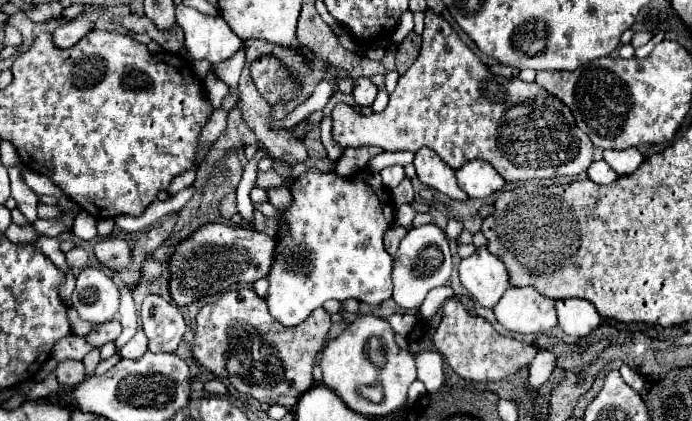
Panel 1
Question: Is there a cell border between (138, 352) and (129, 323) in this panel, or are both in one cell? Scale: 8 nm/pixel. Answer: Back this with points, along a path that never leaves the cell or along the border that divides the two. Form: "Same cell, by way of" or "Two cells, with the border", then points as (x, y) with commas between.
Two cells, with the border (119, 352), (122, 349), (122, 346), (125, 346), (126, 342), (129, 342), (136, 335), (136, 332), (140, 328)

